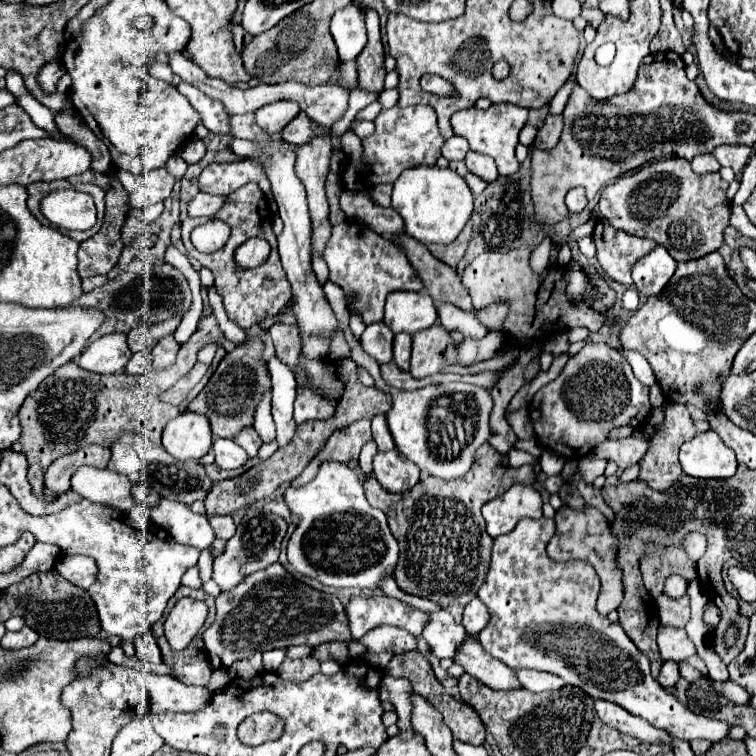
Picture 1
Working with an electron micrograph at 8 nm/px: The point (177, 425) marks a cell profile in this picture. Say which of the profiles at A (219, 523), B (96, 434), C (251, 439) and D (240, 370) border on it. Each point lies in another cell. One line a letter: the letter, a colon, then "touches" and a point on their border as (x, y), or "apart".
A: apart
B: touches (164, 427)
C: apart
D: touches (205, 416)

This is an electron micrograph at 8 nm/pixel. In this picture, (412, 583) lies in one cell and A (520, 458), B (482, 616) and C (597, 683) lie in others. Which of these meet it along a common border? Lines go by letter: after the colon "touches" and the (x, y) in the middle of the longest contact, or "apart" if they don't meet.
A: touches (522, 466)
B: touches (469, 601)
C: touches (487, 568)

